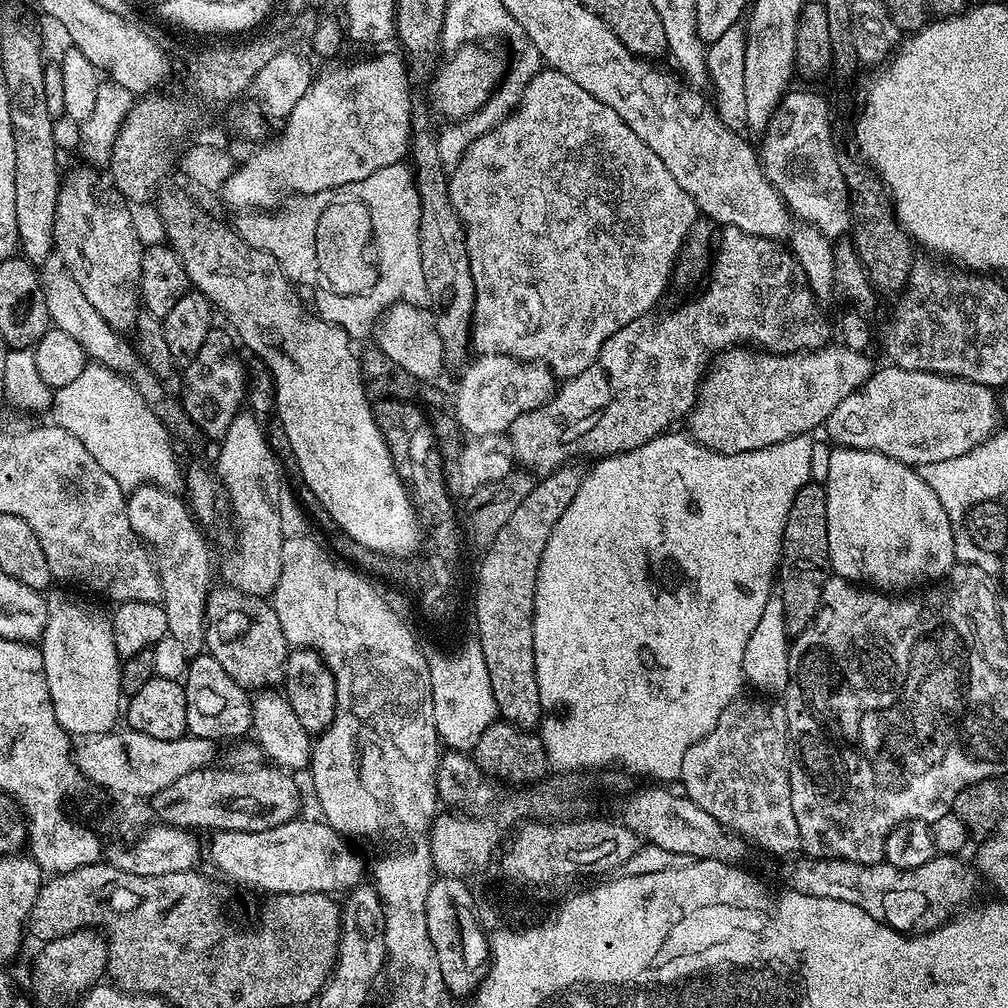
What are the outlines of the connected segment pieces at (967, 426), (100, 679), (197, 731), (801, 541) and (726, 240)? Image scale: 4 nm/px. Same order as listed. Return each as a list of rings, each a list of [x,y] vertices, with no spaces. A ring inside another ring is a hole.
[[[877,367],[862,387],[842,398],[838,406],[834,406],[826,421],[828,436],[833,440],[833,445],[881,452],[903,464],[919,466],[930,462],[944,462],[946,458],[966,454],[997,431],[1000,404],[996,401],[997,393],[993,389],[978,382],[956,380],[953,376],[887,367]]]
[[[49,591],[47,597],[48,621],[38,647],[46,670],[46,686],[50,686],[50,702],[54,702],[54,714],[69,737],[103,736],[117,727],[116,719],[122,716],[122,658],[114,646],[112,617],[72,592]]]
[[[207,654],[191,657],[188,661],[188,675],[183,681],[186,694],[186,726],[187,735],[197,736],[223,742],[223,740],[239,741],[253,731],[252,701],[249,693],[218,662]]]
[[[809,482],[801,486],[790,502],[790,514],[786,518],[784,544],[780,548],[778,583],[782,590],[785,610],[785,629],[795,638],[812,624],[820,609],[822,590],[832,572],[830,562],[830,534],[826,534],[826,502],[828,490],[823,483]]]
[[[725,227],[721,232],[724,233],[720,236],[720,253],[717,256],[715,253],[711,261],[708,285],[701,296],[662,313],[660,320],[652,320],[651,315],[646,315],[622,326],[622,330],[606,338],[600,355],[582,370],[582,374],[567,377],[542,406],[514,418],[506,435],[512,445],[515,463],[523,471],[543,478],[580,458],[576,456],[616,456],[619,452],[634,450],[656,436],[663,436],[691,412],[700,381],[714,354],[728,348],[763,346],[769,352],[803,352],[823,348],[833,339],[833,325],[831,328],[827,318],[820,313],[821,305],[808,285],[802,266],[783,243],[764,236],[751,236],[737,228]]]

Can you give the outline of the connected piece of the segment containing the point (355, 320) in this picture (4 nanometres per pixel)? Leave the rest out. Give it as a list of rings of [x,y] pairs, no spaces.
[[[401,162],[394,166],[382,166],[382,170],[374,170],[374,174],[370,174],[370,178],[362,178],[362,182],[350,182],[346,186],[322,190],[313,196],[297,199],[295,203],[297,204],[293,206],[292,212],[260,210],[255,214],[241,215],[244,217],[241,218],[240,224],[238,223],[238,231],[240,237],[250,246],[263,248],[264,251],[269,252],[278,262],[278,266],[282,266],[282,270],[293,284],[301,289],[309,288],[312,291],[313,301],[311,300],[311,303],[323,320],[327,320],[329,324],[337,324],[342,330],[346,330],[349,336],[359,338],[359,336],[368,336],[371,332],[373,335],[374,325],[393,304],[414,304],[417,306],[428,304],[426,274],[422,274],[422,250],[418,238],[420,203],[418,202],[418,190],[416,189],[416,173],[407,163]]]

